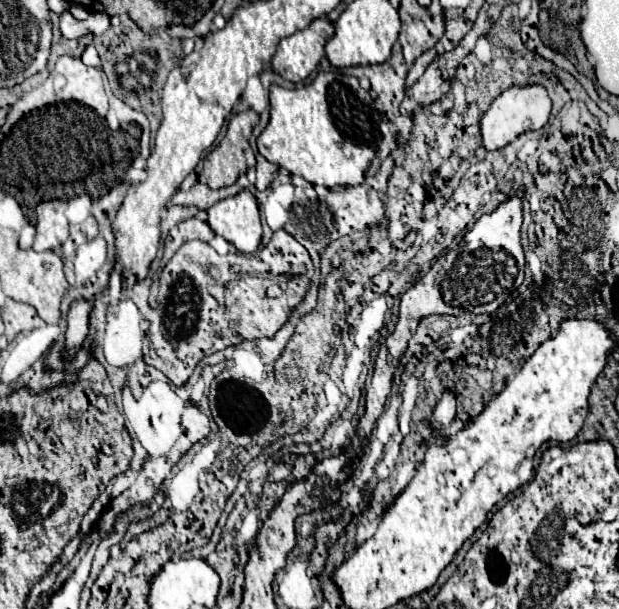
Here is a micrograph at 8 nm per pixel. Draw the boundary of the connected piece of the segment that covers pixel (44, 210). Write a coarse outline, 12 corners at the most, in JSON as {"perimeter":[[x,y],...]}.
{"perimeter":[[65,201],[37,207],[35,251],[61,247],[69,237]]}

